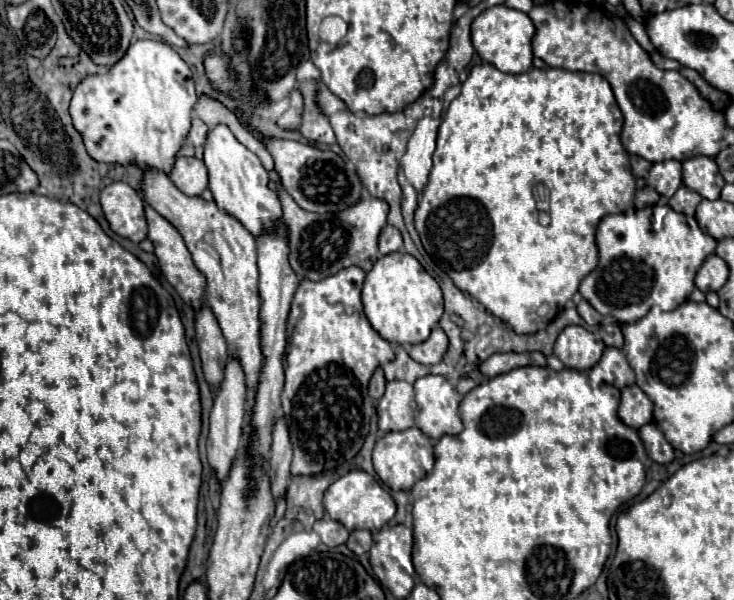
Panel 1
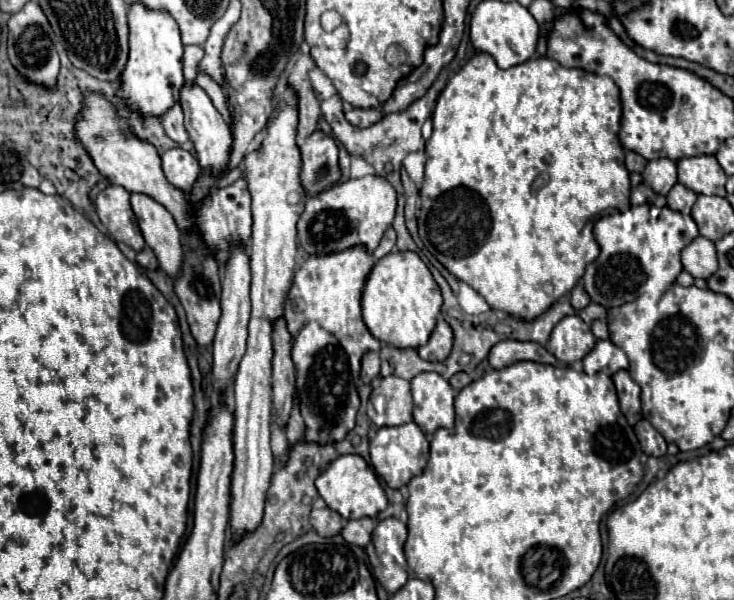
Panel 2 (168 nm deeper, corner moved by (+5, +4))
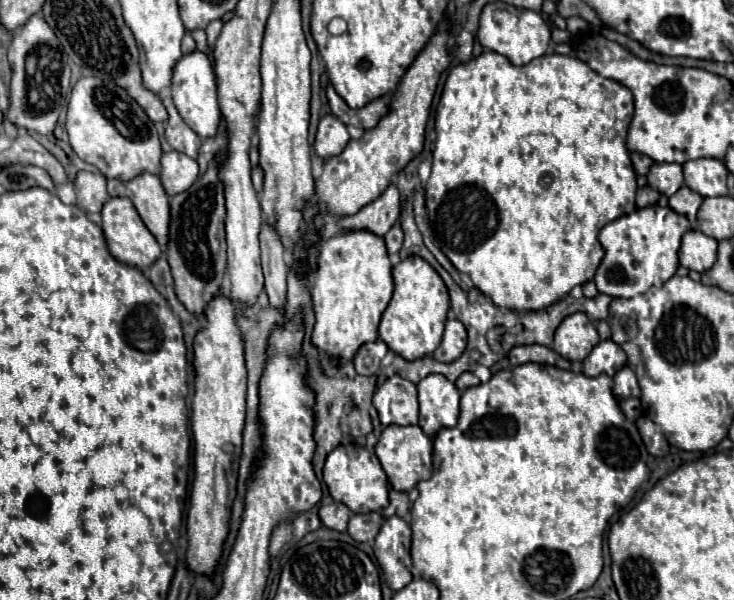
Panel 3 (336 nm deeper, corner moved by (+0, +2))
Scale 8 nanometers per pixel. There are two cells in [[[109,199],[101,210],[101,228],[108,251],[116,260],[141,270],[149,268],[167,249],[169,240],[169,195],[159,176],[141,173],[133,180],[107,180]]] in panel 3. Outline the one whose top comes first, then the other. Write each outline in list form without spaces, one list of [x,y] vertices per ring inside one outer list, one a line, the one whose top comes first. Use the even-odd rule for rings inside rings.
[[[144,172],[133,180],[107,180],[107,190],[109,197],[129,198],[162,251],[167,249],[170,201],[159,176]]]
[[[109,197],[101,210],[101,228],[106,237],[108,251],[116,260],[141,270],[149,268],[161,255],[162,249],[154,235],[146,228],[131,200],[126,197]]]

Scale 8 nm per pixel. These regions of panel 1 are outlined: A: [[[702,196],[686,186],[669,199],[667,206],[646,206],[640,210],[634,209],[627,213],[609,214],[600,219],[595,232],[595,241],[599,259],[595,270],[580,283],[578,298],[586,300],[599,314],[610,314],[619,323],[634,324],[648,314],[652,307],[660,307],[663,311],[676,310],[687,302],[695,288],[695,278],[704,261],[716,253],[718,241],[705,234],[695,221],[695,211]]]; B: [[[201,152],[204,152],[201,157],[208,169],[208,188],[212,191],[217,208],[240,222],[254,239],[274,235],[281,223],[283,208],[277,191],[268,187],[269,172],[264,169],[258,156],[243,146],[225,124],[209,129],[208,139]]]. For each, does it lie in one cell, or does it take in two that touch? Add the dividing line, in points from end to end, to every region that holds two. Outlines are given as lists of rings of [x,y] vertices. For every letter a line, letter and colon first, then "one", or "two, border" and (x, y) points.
A: two, border (669, 204), (676, 211), (693, 218)
B: one

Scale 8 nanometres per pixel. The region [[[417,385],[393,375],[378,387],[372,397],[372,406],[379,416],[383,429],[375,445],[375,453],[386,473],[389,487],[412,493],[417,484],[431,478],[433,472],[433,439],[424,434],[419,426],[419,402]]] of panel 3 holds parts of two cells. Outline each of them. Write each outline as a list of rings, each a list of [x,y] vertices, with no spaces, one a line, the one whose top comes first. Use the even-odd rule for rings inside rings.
[[[393,375],[378,387],[372,397],[372,406],[379,416],[380,423],[383,427],[389,424],[397,426],[419,425],[419,402],[418,402],[417,385],[402,378],[402,376]]]
[[[419,425],[383,427],[375,445],[375,453],[386,473],[389,487],[393,490],[412,493],[417,484],[431,478],[433,472],[433,439],[424,434]]]

